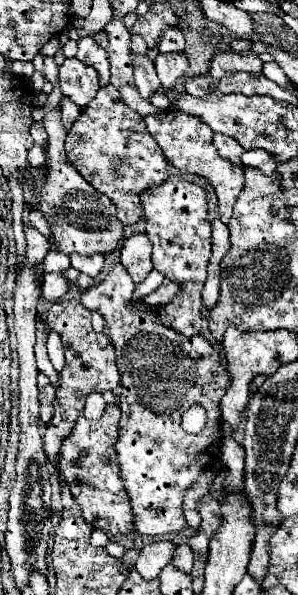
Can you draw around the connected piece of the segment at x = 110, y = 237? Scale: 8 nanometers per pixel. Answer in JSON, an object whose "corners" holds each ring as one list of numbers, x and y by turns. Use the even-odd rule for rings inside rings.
{"corners":[[54,86,52,94,48,96,46,102,46,116,44,116,44,126,48,128,48,136,52,136,50,146,48,146,48,176,40,188,40,210,44,218,48,220,52,228,52,236,56,240,56,246,64,254,110,254,120,246,120,240,124,238,124,224,116,218,116,206,112,206,112,200,92,188,72,164,66,162,64,154,64,140,66,132,60,122,60,106,62,92,58,86]]}

